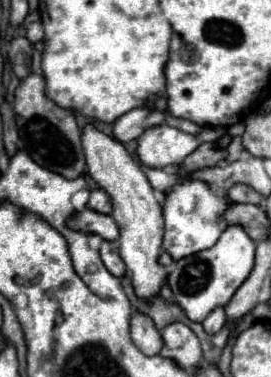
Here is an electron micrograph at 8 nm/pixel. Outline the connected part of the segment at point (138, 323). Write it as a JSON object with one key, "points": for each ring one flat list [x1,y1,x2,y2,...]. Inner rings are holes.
{"points":[[133,313,131,323,129,323,129,333,133,343,145,353,145,355,157,355,163,347,163,339,159,331,155,329,151,317,143,313]]}

